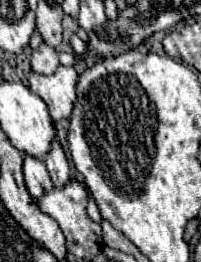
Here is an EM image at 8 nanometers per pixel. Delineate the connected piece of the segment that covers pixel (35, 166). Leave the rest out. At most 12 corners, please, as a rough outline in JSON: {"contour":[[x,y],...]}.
{"contour":[[25,156],[25,186],[33,200],[53,190],[41,160]]}

